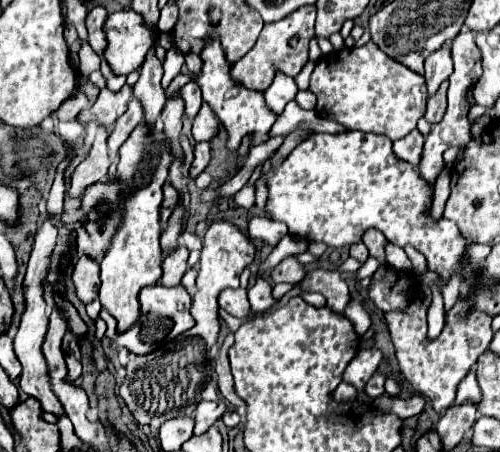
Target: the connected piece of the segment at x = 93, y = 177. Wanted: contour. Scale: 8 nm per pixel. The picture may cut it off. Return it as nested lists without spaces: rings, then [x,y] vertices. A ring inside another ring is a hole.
[[[101,128],[97,132],[97,138],[89,150],[89,156],[71,174],[71,182],[69,182],[69,190],[67,190],[67,194],[71,198],[81,196],[81,192],[87,186],[91,186],[107,176],[107,170],[111,164],[111,160],[107,158],[107,142],[105,142],[107,134],[109,134],[107,128]]]

